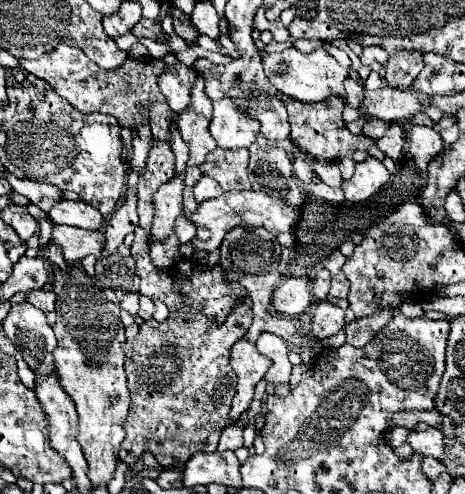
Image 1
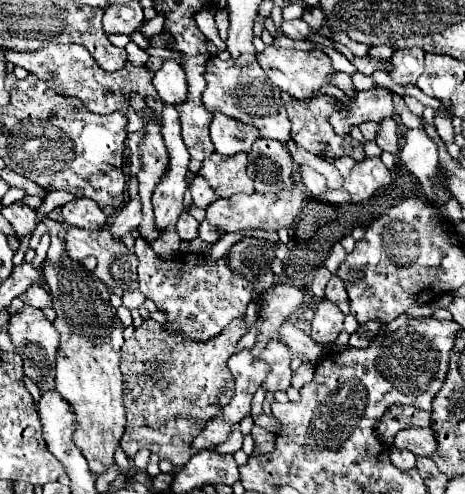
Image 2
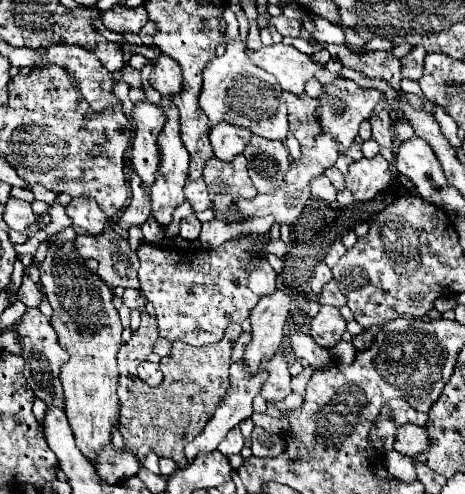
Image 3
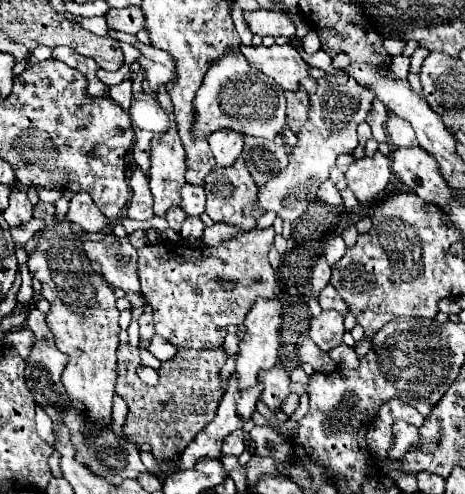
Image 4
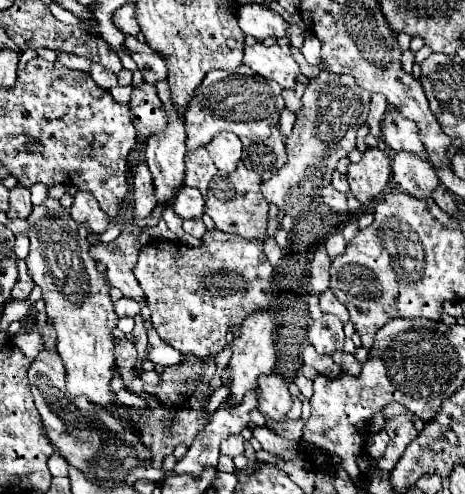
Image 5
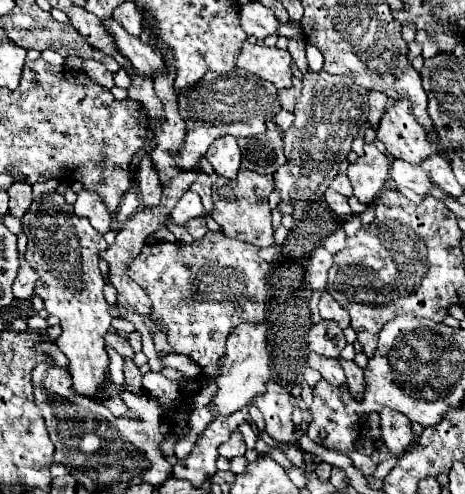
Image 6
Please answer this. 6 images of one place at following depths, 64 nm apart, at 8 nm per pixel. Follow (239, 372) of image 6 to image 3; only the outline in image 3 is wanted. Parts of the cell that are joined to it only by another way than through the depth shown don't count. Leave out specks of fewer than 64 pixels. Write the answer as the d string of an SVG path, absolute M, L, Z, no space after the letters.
M282 290L262 296L258 304L250 312L252 340L244 348L244 368L250 376L254 376L260 368L260 362L270 360L284 338L284 324L290 308L290 296Z

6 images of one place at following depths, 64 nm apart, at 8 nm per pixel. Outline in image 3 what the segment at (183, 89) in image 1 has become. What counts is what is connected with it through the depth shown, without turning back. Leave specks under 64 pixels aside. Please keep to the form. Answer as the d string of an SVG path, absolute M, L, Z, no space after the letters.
M164 54L154 58L154 70L150 74L150 84L162 96L168 96L168 98L176 96L182 90L182 72L176 60Z

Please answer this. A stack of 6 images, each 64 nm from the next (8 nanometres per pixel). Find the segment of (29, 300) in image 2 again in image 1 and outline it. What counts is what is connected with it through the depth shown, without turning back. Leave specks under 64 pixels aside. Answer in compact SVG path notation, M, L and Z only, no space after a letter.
M30 290L28 296L26 296L26 302L40 308L42 312L52 312L54 310L54 300L56 300L56 294L48 292L48 290Z

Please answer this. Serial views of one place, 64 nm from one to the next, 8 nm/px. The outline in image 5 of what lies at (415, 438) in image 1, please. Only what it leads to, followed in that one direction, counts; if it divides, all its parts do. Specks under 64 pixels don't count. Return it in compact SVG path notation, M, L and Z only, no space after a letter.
M404 414L388 418L384 424L384 430L390 436L390 442L386 446L386 454L378 460L378 468L384 472L390 472L400 460L400 456L404 454L406 446L418 436L418 430L414 428L412 418Z

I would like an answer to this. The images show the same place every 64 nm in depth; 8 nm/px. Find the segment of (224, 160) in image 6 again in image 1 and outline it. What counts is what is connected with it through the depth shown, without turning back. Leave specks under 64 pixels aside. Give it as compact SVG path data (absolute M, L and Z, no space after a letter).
M230 98L214 102L214 118L210 122L210 134L224 150L250 148L256 142L260 124L242 114Z

